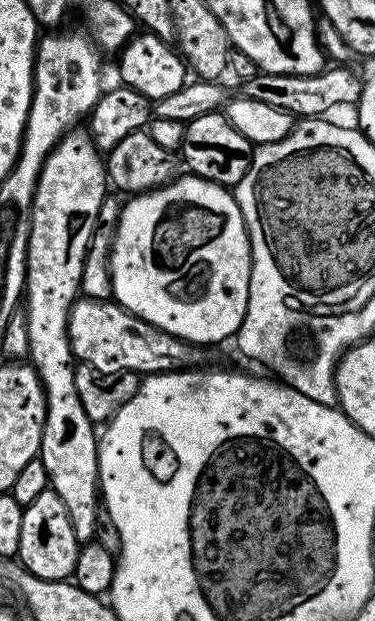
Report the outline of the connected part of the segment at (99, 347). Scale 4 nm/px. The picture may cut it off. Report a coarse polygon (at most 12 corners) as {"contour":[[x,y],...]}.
{"contour":[[112,300],[67,314],[77,361],[101,374],[155,374],[196,356],[191,343]]}

